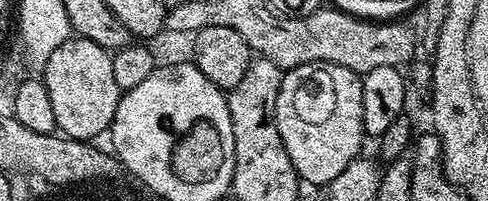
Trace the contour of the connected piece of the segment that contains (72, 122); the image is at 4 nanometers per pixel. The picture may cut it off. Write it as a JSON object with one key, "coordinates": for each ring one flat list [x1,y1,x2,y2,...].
{"coordinates":[[69,37,62,45,58,45,58,49,54,49,54,53,50,53,50,57,45,61,42,82,46,85,46,93,50,93,50,105,54,108,57,128,68,138,96,141,103,131,105,134,111,128,122,92,118,81,114,81,112,57,105,47,89,39]]}

